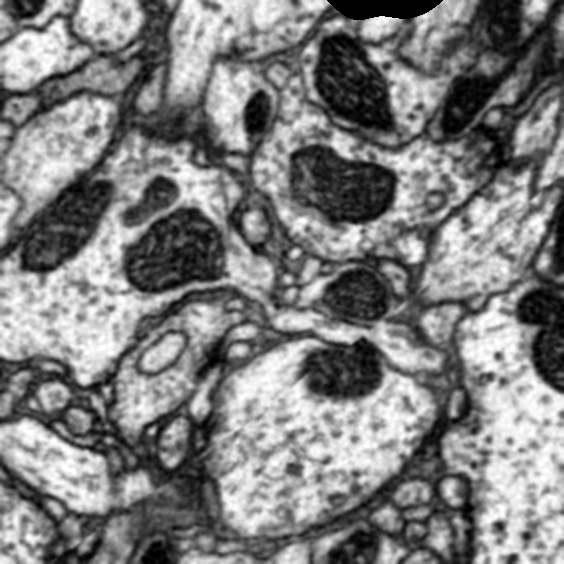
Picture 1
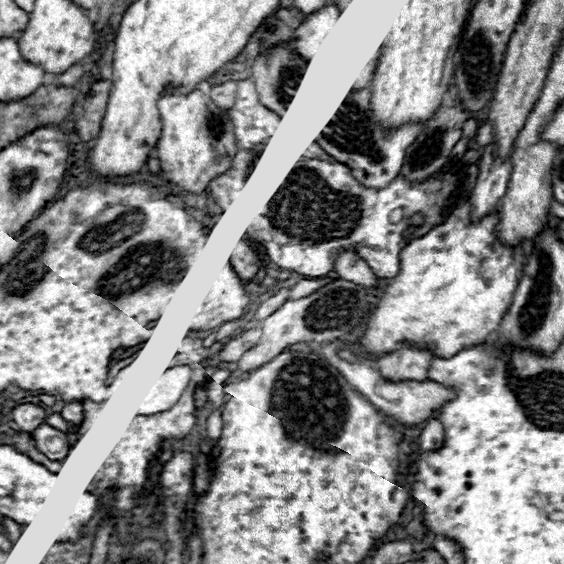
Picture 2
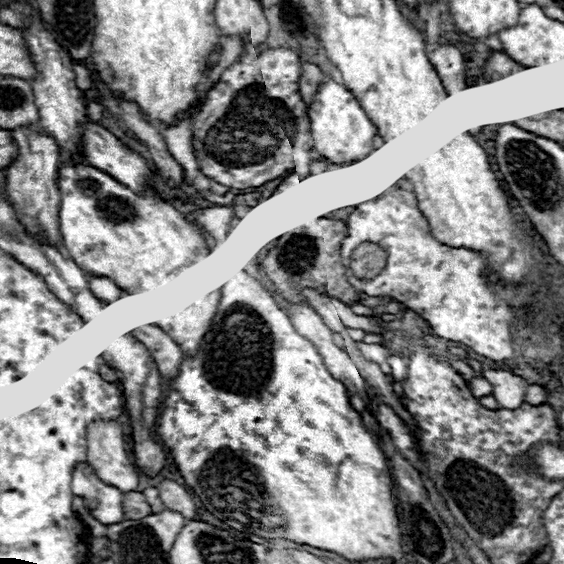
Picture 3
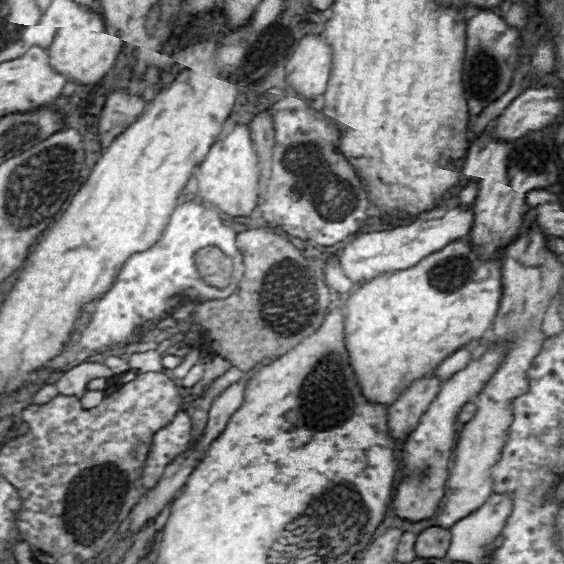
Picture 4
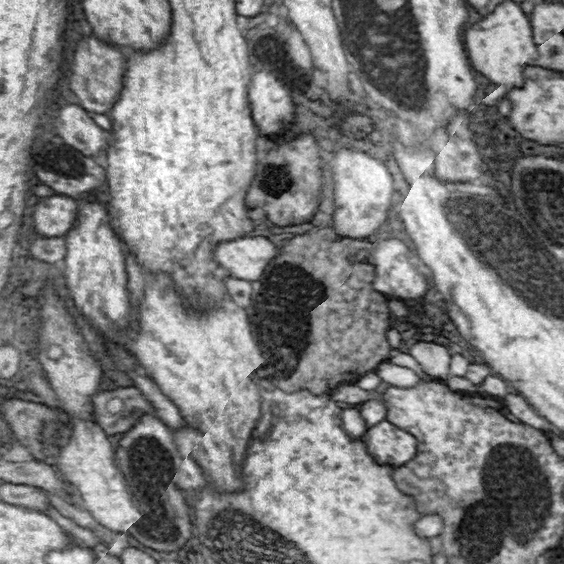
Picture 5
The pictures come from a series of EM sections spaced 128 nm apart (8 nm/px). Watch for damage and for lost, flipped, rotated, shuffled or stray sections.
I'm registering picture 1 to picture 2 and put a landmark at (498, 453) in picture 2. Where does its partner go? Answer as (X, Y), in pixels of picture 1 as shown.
(520, 416)

